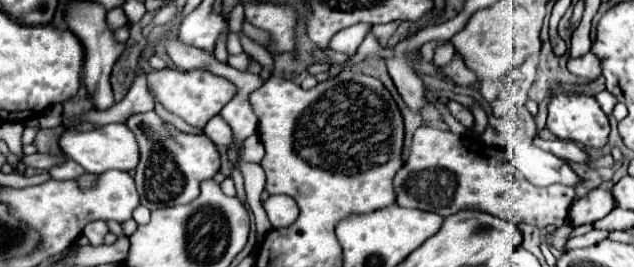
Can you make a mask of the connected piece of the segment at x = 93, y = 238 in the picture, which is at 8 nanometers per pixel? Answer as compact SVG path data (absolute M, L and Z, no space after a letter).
M98 220L98 222L90 222L90 224L86 224L82 234L90 240L90 244L102 244L102 238L104 238L104 234L106 234L106 232L108 232L106 222Z

